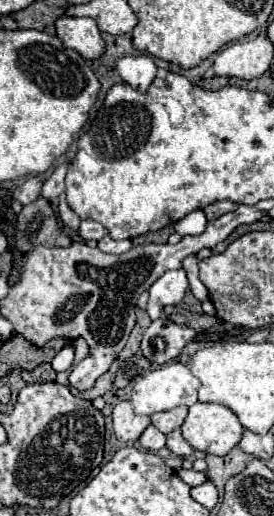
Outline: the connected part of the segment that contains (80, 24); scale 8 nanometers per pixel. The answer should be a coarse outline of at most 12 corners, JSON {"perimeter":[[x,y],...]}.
{"perimeter":[[59,17],[57,37],[85,59],[105,41],[95,19]]}

